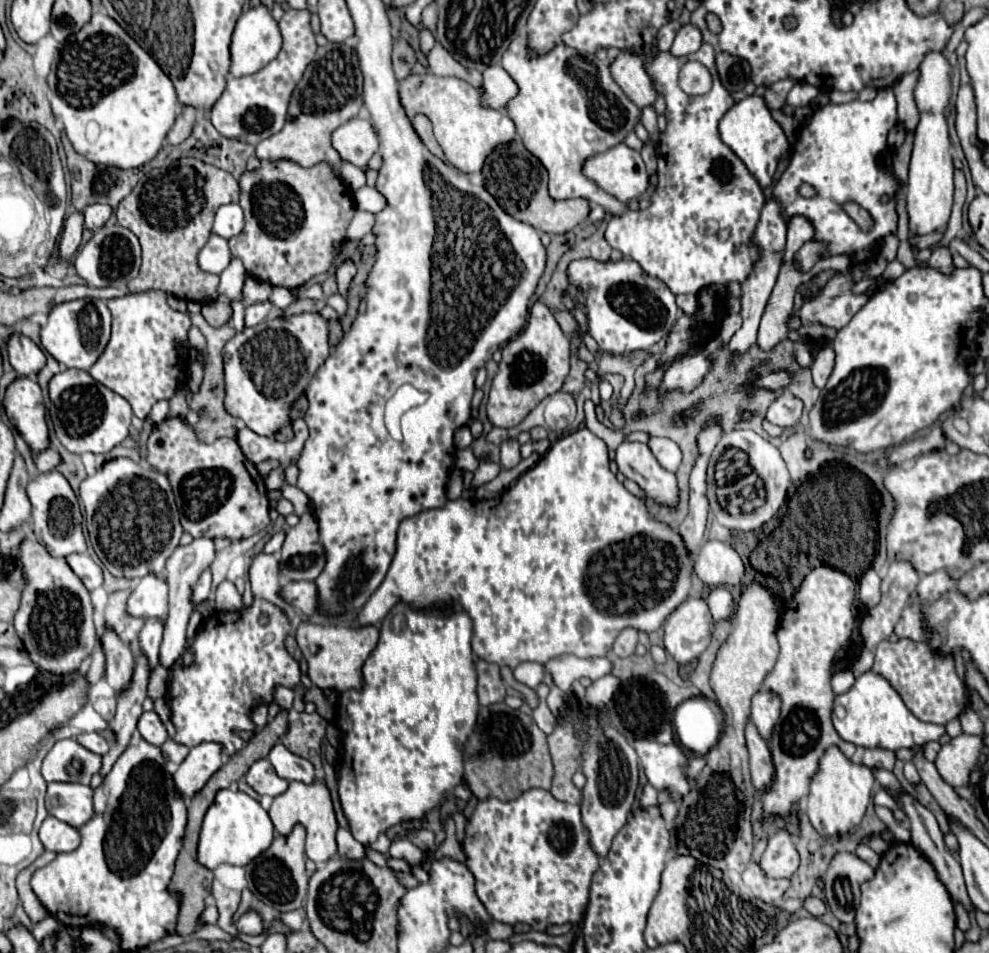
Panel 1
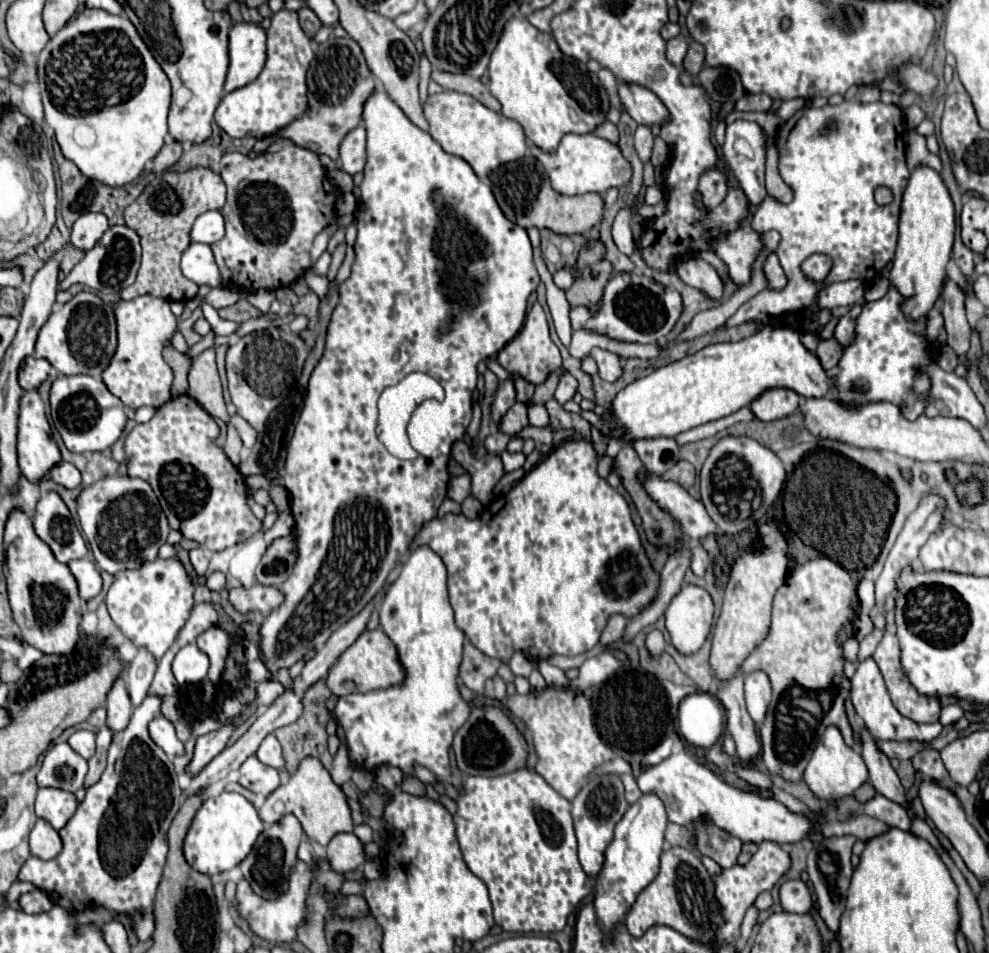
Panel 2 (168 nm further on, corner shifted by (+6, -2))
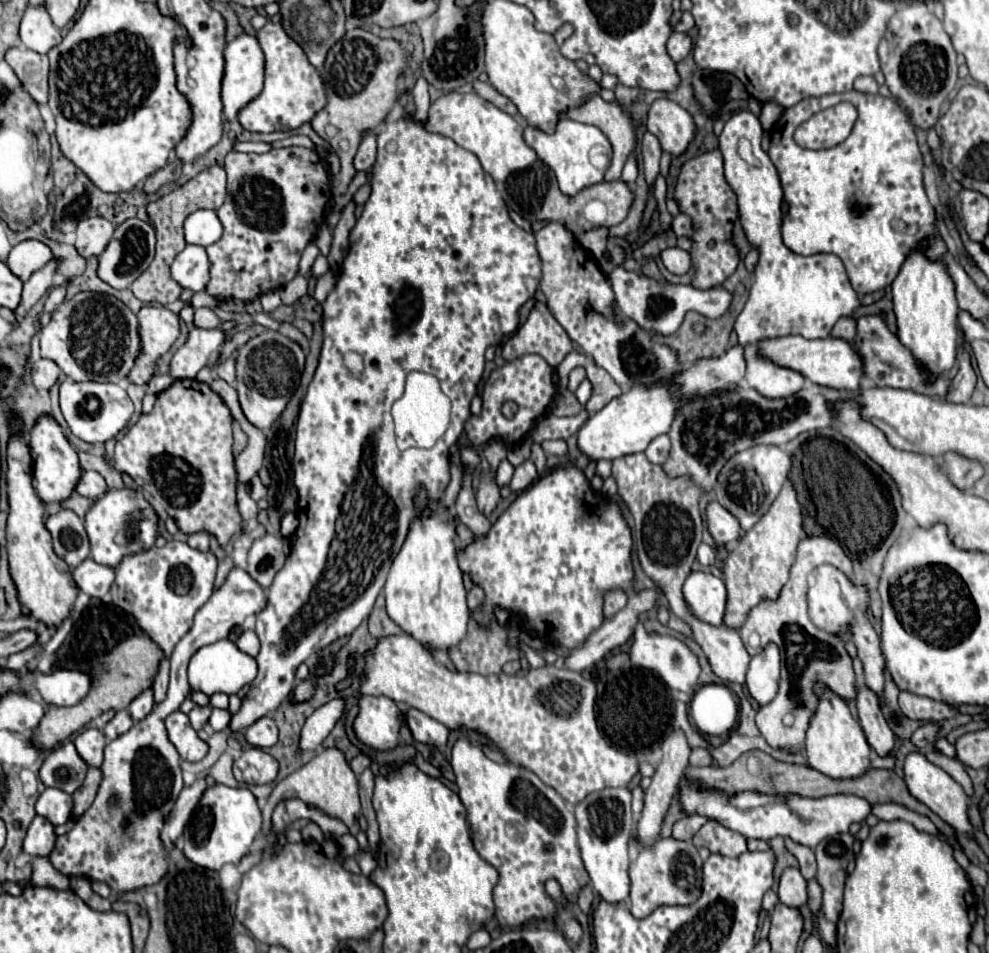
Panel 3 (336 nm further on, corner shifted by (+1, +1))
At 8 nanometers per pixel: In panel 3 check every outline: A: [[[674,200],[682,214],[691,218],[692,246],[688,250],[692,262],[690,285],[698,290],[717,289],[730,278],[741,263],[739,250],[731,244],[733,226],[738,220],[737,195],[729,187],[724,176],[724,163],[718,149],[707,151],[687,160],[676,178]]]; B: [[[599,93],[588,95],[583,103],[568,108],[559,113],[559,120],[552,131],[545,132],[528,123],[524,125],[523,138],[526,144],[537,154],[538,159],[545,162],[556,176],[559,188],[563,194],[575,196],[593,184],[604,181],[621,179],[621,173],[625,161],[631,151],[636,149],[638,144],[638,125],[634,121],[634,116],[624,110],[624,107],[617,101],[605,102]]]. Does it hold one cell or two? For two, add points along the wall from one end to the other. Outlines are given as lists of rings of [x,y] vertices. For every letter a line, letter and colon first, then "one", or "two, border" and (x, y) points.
A: one
B: two, border (560, 119), (569, 118), (590, 123), (606, 137), (611, 150), (604, 180)

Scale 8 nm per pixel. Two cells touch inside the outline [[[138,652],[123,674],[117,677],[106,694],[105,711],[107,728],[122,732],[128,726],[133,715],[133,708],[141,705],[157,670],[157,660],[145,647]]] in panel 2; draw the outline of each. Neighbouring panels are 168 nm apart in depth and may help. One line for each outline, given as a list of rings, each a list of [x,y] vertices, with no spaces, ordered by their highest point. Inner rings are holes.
[[[139,647],[137,650],[132,662],[124,667],[121,674],[134,707],[141,705],[141,701],[146,698],[157,670],[157,660],[152,653],[145,647]]]
[[[117,677],[106,694],[105,711],[107,712],[107,728],[122,732],[128,726],[133,715],[133,703],[128,694],[124,678]]]

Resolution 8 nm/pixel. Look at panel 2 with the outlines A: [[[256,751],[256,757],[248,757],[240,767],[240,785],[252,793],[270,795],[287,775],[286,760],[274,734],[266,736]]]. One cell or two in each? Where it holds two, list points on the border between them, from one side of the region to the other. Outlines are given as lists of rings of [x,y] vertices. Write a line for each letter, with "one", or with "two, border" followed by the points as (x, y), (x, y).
A: two, border (257, 756), (259, 760), (272, 766), (282, 776)

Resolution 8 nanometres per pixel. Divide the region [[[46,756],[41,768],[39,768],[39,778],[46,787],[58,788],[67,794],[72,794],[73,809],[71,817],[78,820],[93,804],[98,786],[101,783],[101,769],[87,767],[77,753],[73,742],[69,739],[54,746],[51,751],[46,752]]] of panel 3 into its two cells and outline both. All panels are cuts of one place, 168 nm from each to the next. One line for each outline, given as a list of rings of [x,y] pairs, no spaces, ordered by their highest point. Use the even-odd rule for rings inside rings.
[[[69,739],[60,742],[54,746],[51,751],[46,752],[46,758],[39,768],[39,778],[46,787],[58,788],[67,794],[75,793],[83,784],[89,767],[82,761],[81,756],[77,753],[73,742]]]
[[[89,767],[86,778],[81,784],[81,787],[72,794],[73,809],[71,811],[71,817],[78,820],[89,810],[92,806],[94,798],[97,795],[97,789],[101,783],[101,769]]]

